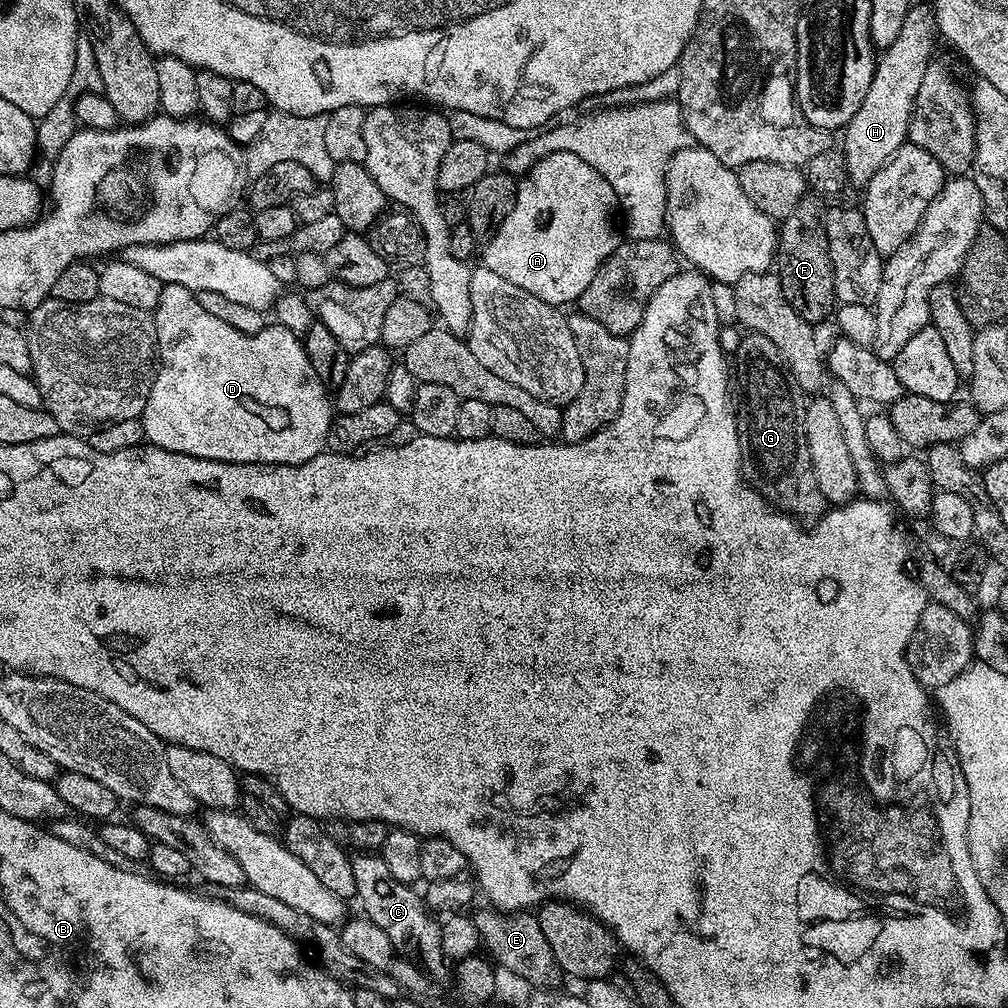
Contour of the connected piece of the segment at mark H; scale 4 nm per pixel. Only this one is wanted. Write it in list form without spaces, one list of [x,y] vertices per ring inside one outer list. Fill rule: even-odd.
[[[913,3],[906,14],[902,31],[898,33],[898,39],[879,53],[870,90],[866,90],[866,98],[862,98],[858,114],[850,118],[842,132],[844,161],[848,179],[853,185],[866,186],[870,178],[874,178],[874,174],[878,174],[884,163],[908,140],[914,98],[929,64],[933,63],[932,47],[936,40],[938,41],[938,29],[931,7],[927,3]]]

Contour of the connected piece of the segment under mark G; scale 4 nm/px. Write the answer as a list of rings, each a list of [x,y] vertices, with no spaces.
[[[748,332],[741,335],[740,345],[734,354],[734,384],[740,387],[740,408],[735,409],[736,437],[740,443],[740,473],[751,484],[752,489],[759,492],[763,500],[775,506],[779,511],[800,522],[815,522],[824,515],[826,501],[822,490],[814,482],[814,466],[810,466],[810,450],[806,450],[804,425],[802,423],[801,405],[796,405],[802,399],[792,377],[786,358],[770,342],[770,338],[762,338],[762,334]]]

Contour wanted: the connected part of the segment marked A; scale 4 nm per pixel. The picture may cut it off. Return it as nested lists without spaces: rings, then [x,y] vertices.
[[[573,152],[541,156],[519,181],[510,214],[483,245],[482,264],[534,298],[565,306],[579,301],[582,290],[616,249],[616,228],[618,232],[616,195],[590,162],[582,162]]]

